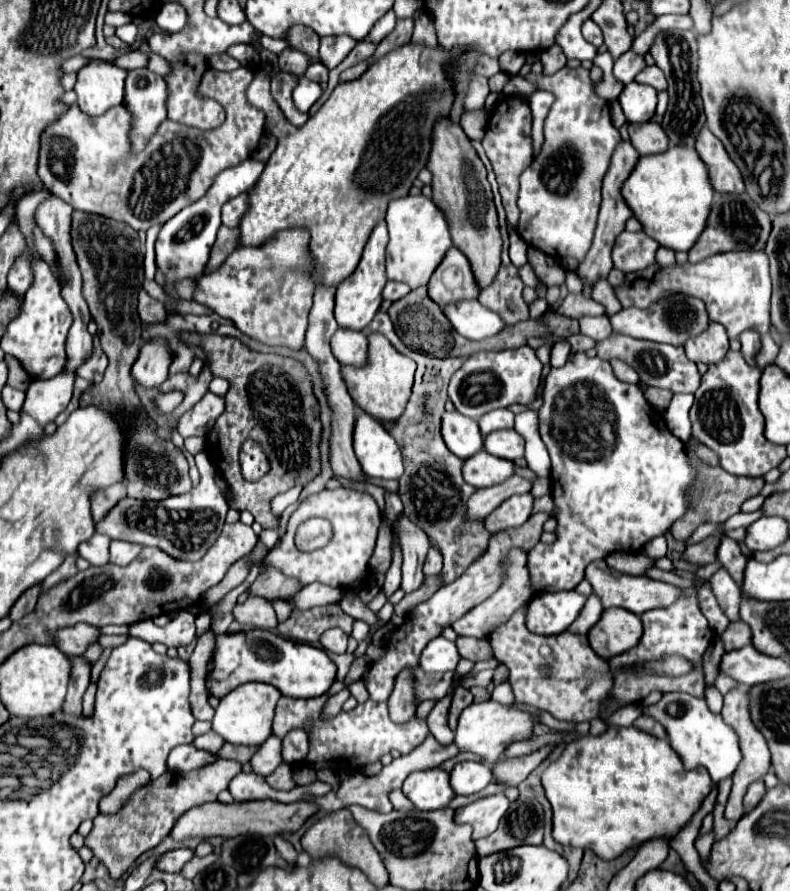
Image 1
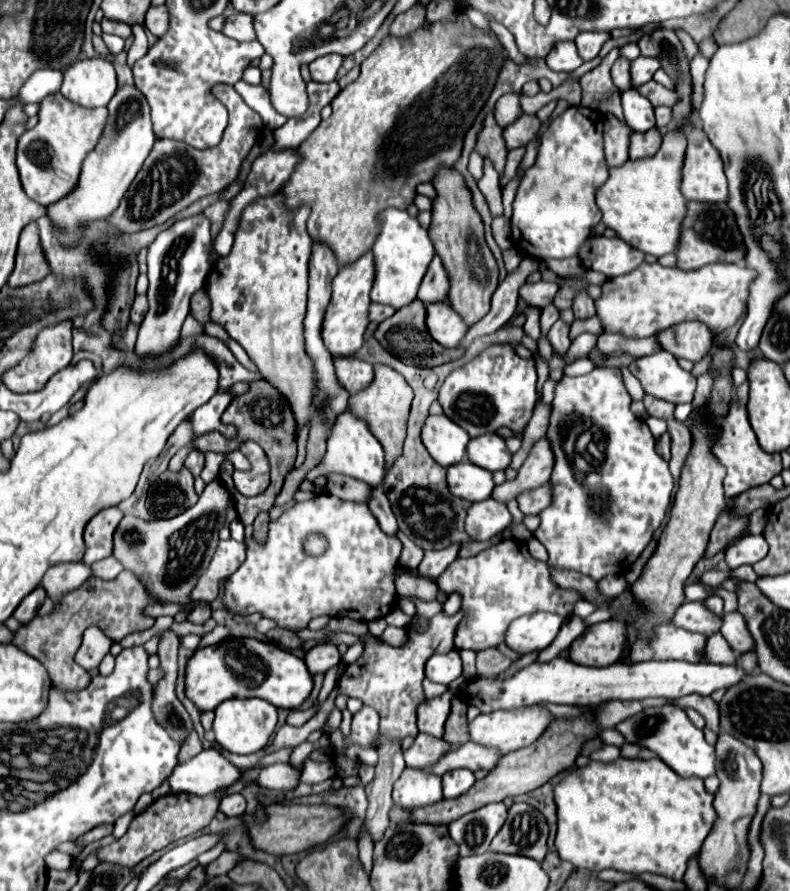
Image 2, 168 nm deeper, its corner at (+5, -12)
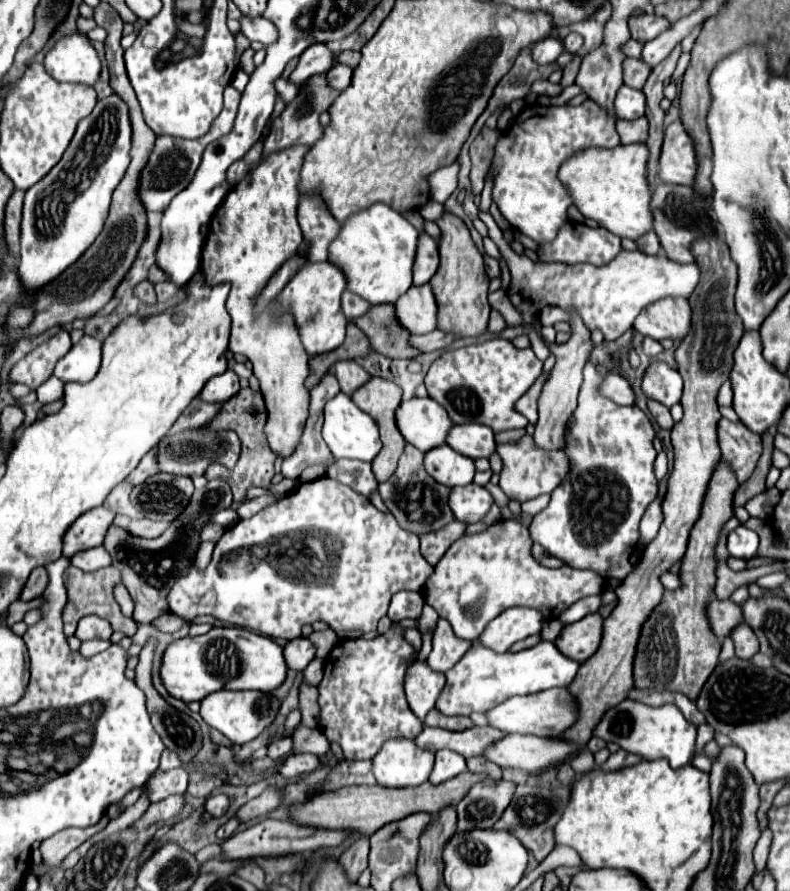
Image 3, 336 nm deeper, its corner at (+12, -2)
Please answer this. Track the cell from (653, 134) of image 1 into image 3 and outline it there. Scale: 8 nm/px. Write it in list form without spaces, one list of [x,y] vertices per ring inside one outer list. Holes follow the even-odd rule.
[[[631,119],[631,121],[617,121],[617,133],[621,137],[621,143],[643,143],[647,139],[647,119]]]

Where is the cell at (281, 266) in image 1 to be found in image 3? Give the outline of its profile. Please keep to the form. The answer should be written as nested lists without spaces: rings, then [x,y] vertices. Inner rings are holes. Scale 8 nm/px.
[[[293,145],[293,149],[285,149],[285,153],[273,153],[273,157],[265,157],[265,165],[257,165],[257,169],[253,169],[229,191],[209,223],[201,263],[209,285],[225,281],[231,283],[229,315],[233,325],[229,349],[235,355],[245,355],[253,363],[253,375],[259,379],[261,395],[265,397],[265,407],[269,413],[265,435],[269,447],[283,459],[289,457],[293,449],[297,449],[297,441],[301,441],[301,433],[307,421],[309,393],[303,383],[309,375],[309,355],[301,347],[297,327],[289,315],[279,321],[271,321],[271,309],[275,301],[257,319],[253,317],[253,309],[257,295],[263,291],[267,281],[287,259],[297,253],[301,245],[297,201],[299,171],[307,151],[309,147],[305,145]]]

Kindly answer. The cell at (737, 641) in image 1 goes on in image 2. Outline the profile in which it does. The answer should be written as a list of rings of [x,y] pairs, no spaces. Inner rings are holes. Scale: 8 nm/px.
[[[746,651],[746,653],[740,653],[736,655],[736,663],[740,663],[740,667],[746,671],[746,673],[752,673],[756,669],[756,653],[754,651]]]

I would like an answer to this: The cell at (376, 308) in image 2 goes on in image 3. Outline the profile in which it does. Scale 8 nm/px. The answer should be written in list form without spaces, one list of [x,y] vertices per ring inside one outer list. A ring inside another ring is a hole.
[[[345,291],[345,293],[341,295],[341,309],[343,309],[343,313],[345,313],[347,319],[355,319],[355,317],[367,313],[369,307],[371,307],[371,305],[369,305],[367,301],[363,301],[361,297],[357,297],[357,295],[351,293],[351,291]]]

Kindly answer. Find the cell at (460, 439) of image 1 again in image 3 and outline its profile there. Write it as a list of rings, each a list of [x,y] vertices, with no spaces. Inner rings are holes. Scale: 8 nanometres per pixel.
[[[431,397],[401,401],[395,411],[395,423],[405,441],[421,451],[443,445],[447,431],[453,425],[447,411]]]

